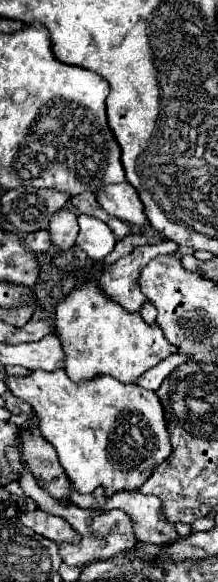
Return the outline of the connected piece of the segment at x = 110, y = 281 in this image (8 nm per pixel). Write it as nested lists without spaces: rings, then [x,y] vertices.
[[[173,241],[137,247],[131,255],[123,257],[123,259],[115,261],[111,267],[107,267],[107,271],[99,279],[99,287],[111,301],[119,303],[127,313],[139,313],[143,303],[147,301],[147,297],[141,293],[141,289],[137,285],[137,277],[139,277],[141,269],[157,255],[175,253],[175,251],[177,251],[177,243],[173,243]]]

